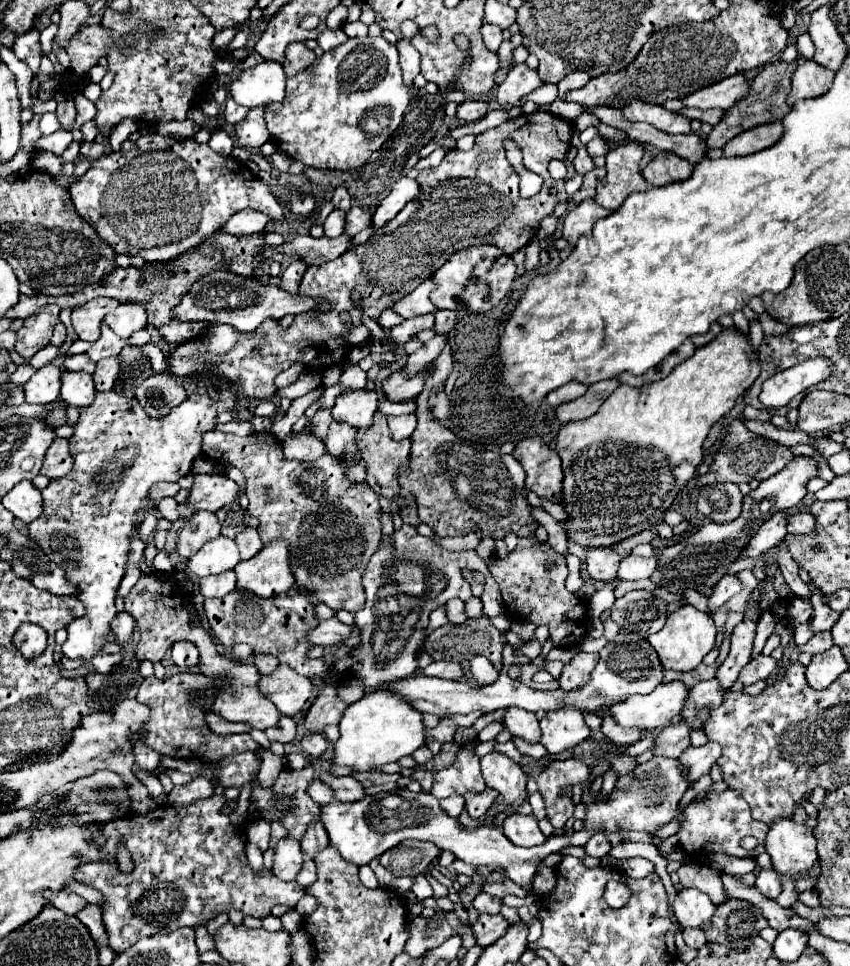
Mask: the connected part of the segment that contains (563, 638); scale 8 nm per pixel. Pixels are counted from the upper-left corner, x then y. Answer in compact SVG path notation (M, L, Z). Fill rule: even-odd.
M521 537L517 547L507 557L495 557L489 561L489 571L501 589L503 605L509 619L547 625L553 647L575 647L587 635L587 603L577 593L571 593L565 587L565 579L569 575L565 557L555 553L549 545ZM545 561L555 561L557 567L553 571L547 571Z

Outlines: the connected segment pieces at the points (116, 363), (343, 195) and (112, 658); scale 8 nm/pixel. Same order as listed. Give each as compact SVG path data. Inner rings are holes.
M119 355L111 357L111 359L103 359L97 363L97 371L95 371L95 389L97 391L109 391L113 389L115 381L119 379L121 373L121 361Z
M337 187L335 193L333 193L331 203L333 203L335 209L341 209L341 211L347 213L349 207L351 207L351 201L349 201L349 193L347 193L347 189L345 189L345 187Z
M99 653L99 657L95 657L93 665L99 673L107 673L115 663L117 663L119 655L109 655L109 653Z

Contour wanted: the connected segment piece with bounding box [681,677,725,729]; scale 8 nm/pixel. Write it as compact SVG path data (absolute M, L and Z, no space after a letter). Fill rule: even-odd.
M715 677L701 681L691 689L691 697L687 699L687 705L681 717L689 721L691 729L699 729L699 721L695 719L695 707L719 707L723 703L723 697L725 697L725 691L721 689Z

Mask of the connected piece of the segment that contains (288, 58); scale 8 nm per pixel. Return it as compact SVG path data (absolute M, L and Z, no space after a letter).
M291 43L285 53L285 73L287 77L295 77L299 71L307 69L315 61L315 53L309 51L303 43Z

